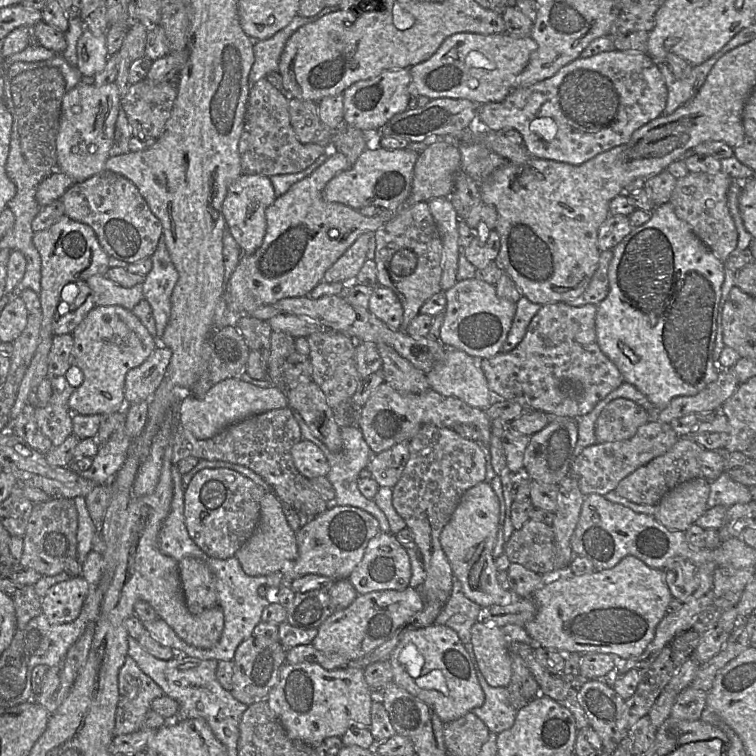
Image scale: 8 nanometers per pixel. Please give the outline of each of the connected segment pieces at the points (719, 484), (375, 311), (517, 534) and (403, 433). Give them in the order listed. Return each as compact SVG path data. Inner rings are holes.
M723 472L718 479L710 481L708 509L717 505L729 508L734 504L748 503L751 500L750 488L734 481L726 472Z
M376 286L370 296L368 310L392 330L400 330L403 307L391 289L385 286Z
M530 519L515 530L505 543L504 553L511 563L522 565L538 574L555 571L555 535L553 527Z
M387 383L381 384L362 408L359 427L370 449L379 454L398 443L410 441L425 424L451 429L458 424L473 425L481 434L479 444L488 446L489 449L492 420L485 410L473 407L457 397L444 396L432 389L420 394L406 394Z

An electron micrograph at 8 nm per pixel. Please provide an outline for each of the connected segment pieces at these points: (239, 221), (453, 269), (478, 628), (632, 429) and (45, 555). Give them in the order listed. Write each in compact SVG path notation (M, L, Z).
M241 174L228 188L222 204L226 227L243 254L253 254L262 244L266 233L265 210L276 199L273 185L268 176Z
M437 197L428 206L439 230L443 245L443 273L441 289L447 291L457 282L458 260L462 252L459 245L458 214L449 197Z
M477 621L471 641L481 673L492 687L507 687L511 682L511 655L500 626Z
M630 399L610 402L595 424L597 443L616 442L633 437L638 428L652 419L649 412Z
M52 498L33 504L25 534L23 554L19 563L34 569L42 576L55 576L64 572L67 559L77 556L78 513L71 498Z

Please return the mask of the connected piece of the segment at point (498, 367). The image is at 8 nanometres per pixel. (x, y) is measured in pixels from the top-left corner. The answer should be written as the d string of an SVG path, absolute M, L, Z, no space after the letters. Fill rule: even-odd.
M566 302L542 305L532 318L523 340L510 352L480 360L488 386L498 399L516 401L525 410L539 410L578 419L624 383L616 365L601 351L596 334L597 305L571 306Z

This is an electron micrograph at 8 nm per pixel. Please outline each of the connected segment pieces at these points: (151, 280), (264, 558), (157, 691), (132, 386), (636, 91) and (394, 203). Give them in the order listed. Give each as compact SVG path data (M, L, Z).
M163 233L150 258L152 268L145 275L142 294L151 306L156 326L155 340L159 342L170 317L171 295L178 280L178 272L167 251Z
M270 491L265 492L260 503L260 519L252 536L236 552L243 571L249 576L270 575L290 566L298 557L296 532L289 526L284 505Z
M127 655L118 675L118 703L115 714L115 735L124 735L138 731L146 714L151 710L154 699L164 695L163 690Z
M159 343L150 356L125 377L124 395L127 406L149 402L163 380L171 360L171 350Z
M614 50L587 58L579 57L546 80L513 89L501 102L480 105L477 114L486 130L517 130L534 158L581 165L601 153L628 143L636 130L662 115L666 101L664 77L647 53Z
M366 148L348 170L338 173L325 185L322 196L328 202L342 203L356 210L366 206L400 208L410 195L418 156L418 152L410 149Z

